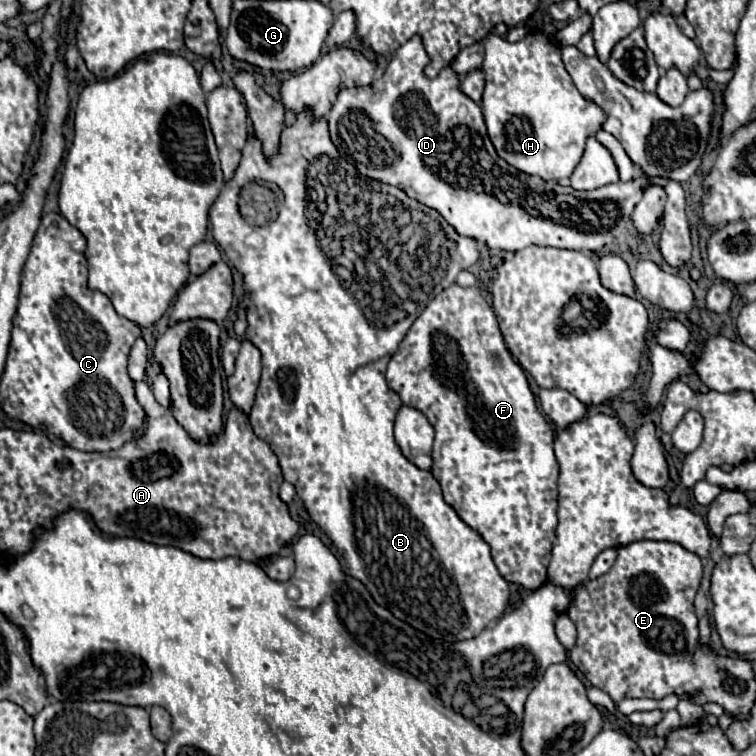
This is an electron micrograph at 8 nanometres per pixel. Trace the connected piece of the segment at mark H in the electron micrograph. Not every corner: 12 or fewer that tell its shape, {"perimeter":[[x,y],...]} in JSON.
{"perimeter":[[492,32],[481,109],[500,158],[574,172],[606,112],[560,44]]}

